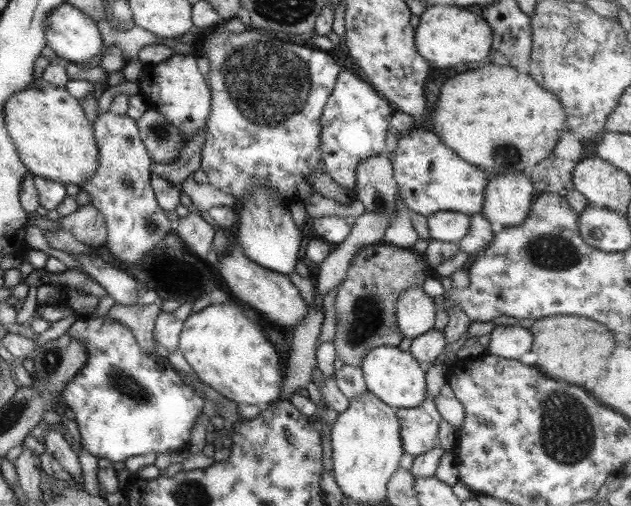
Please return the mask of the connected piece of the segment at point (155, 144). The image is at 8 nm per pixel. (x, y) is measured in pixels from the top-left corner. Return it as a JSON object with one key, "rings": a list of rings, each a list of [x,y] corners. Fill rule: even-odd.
{"rings":[[[150,107],[136,119],[136,124],[149,158],[155,164],[161,162],[169,165],[179,159],[179,152],[187,141],[182,140],[180,131],[161,113]]]}

